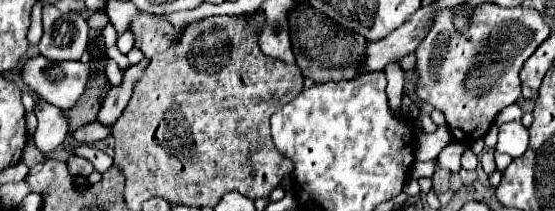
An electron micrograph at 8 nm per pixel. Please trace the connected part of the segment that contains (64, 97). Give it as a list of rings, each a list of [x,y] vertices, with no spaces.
[[[35,57],[25,63],[21,77],[27,87],[41,99],[63,111],[73,109],[91,81],[89,63],[81,61],[49,61]]]

